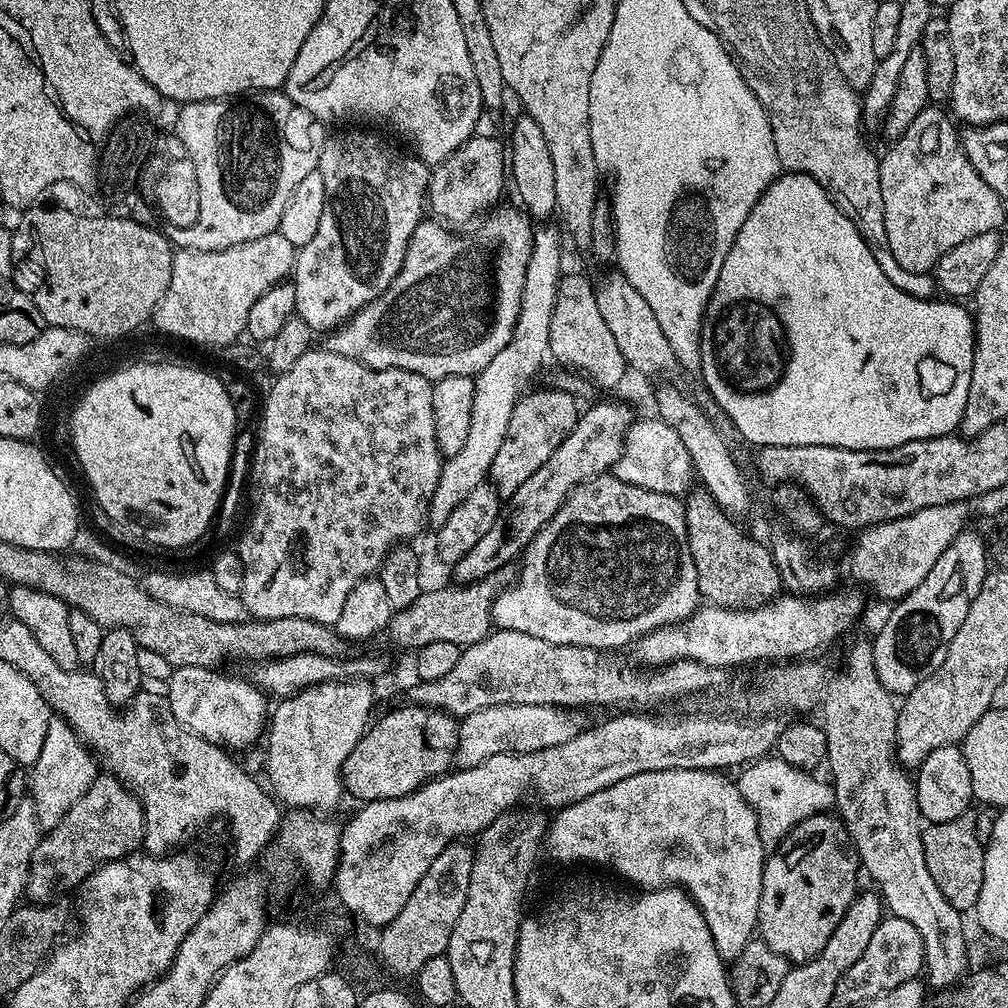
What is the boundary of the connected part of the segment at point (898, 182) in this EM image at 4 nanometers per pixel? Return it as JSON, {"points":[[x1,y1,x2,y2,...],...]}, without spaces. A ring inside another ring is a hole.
{"points":[[943,107,924,108,922,114,918,114,918,118,914,118,914,122,910,122,910,126,906,126,904,133,891,145,892,149,879,157,886,242,890,254,894,254,894,262,898,262,902,270,911,272,931,273,938,261,958,246,958,242,997,231,1006,216,998,194,989,184,982,182,982,174,970,166,970,158,966,158,962,136,959,131,956,133,953,117,940,108]]}

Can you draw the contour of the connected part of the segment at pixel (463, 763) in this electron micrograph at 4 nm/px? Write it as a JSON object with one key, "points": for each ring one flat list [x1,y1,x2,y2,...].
{"points":[[499,704,486,706,482,710,474,710,474,714,463,717,459,721,458,738,460,747,456,750,455,763,460,768,473,768,486,758,494,758,507,752,537,752,550,746,558,746,562,742,570,742,582,731,581,713,570,708,555,708,553,704]]}

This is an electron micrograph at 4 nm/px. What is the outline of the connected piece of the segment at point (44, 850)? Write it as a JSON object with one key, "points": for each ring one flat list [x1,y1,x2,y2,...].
{"points":[[111,774,97,775,96,781,66,810,66,818,58,822,58,826,47,829,41,835,40,845,32,855,32,865,28,871,28,886,26,896,33,904,51,904,57,899,59,892,67,888,79,889,84,879,111,860,122,860,125,856,137,851,144,842,144,811,140,805,140,799,128,791,122,781]]}

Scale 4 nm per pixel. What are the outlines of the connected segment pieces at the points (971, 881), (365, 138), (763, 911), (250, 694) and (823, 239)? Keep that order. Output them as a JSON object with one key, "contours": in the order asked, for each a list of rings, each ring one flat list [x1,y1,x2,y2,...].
{"contours":[[[969,810,958,818,950,818,950,822,928,824,922,831,922,850,926,854,926,866,930,866,938,890,946,894,950,906,962,914,971,913,978,902,978,894,982,894,984,873,985,845,976,833,976,812]],[[340,132,337,136,329,135,322,146,320,155,320,166,318,171,322,174,322,182,326,182,326,210,322,210,322,222,318,222,318,234,306,242,296,253,296,267,294,269,294,283,296,285,296,310,295,315,310,326,313,333,331,333,333,330,345,324,354,313,360,308,365,308,370,302,374,302,387,290,390,282,398,274,402,262,406,258,406,250,414,230,419,226,420,221,426,216,426,201,428,198,428,181,430,179,429,165,425,164,419,156,409,154,407,151,396,152,396,148,388,140,383,140,380,136,375,136,372,132]],[[819,812,816,816,806,818,792,828,786,840,787,843,777,847,764,861,762,894,756,922,759,939,764,940,766,946,774,950,774,954,780,954,788,960,789,965,795,966,814,959,824,949,826,942,830,942,834,926,842,922,846,910,852,905,852,899,858,895,856,875,861,875,862,869,860,857,839,815]],[[202,666,176,668,166,681,166,695,174,718,195,736,219,744,228,750,248,748,263,737,270,720,270,704,251,679,223,676,220,670]],[[784,172,777,176,775,182,758,198,758,202,754,206,754,210,750,210,746,222,742,222,742,230,738,230,738,234,730,246,730,254,726,254,726,258,722,262,722,270,718,274,716,288,712,291,712,297,708,299,708,309,704,311,704,327,700,329,700,366,698,370,700,374,704,374,704,384,708,387,709,394,716,399,717,406,728,415,729,422,750,443,756,444,755,446,838,446,839,448,849,448,850,450,877,452,878,450,886,450,887,448,897,448,906,442,914,442,915,440,950,436,960,427,962,410,966,410,966,394,970,394,970,370,974,366,974,352,976,350,976,322,973,313,969,309,967,312,960,305,963,303,953,302,948,298,936,299,911,296,902,291,898,286,894,286,894,282,890,282,890,278,886,278,882,266,878,266,878,262,874,258,870,246,864,241,860,231,856,229,852,219,834,203,828,191,818,182,814,182,814,178,810,178,806,174,802,174,801,172]]]}

